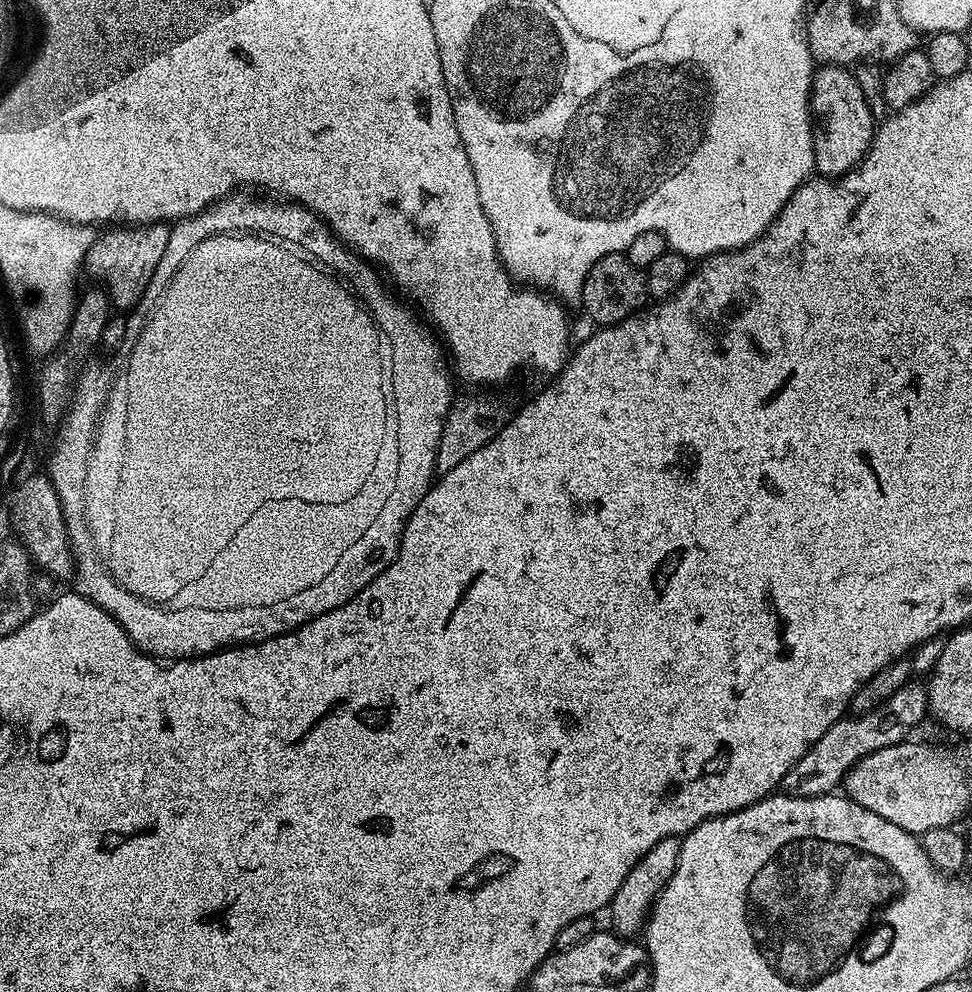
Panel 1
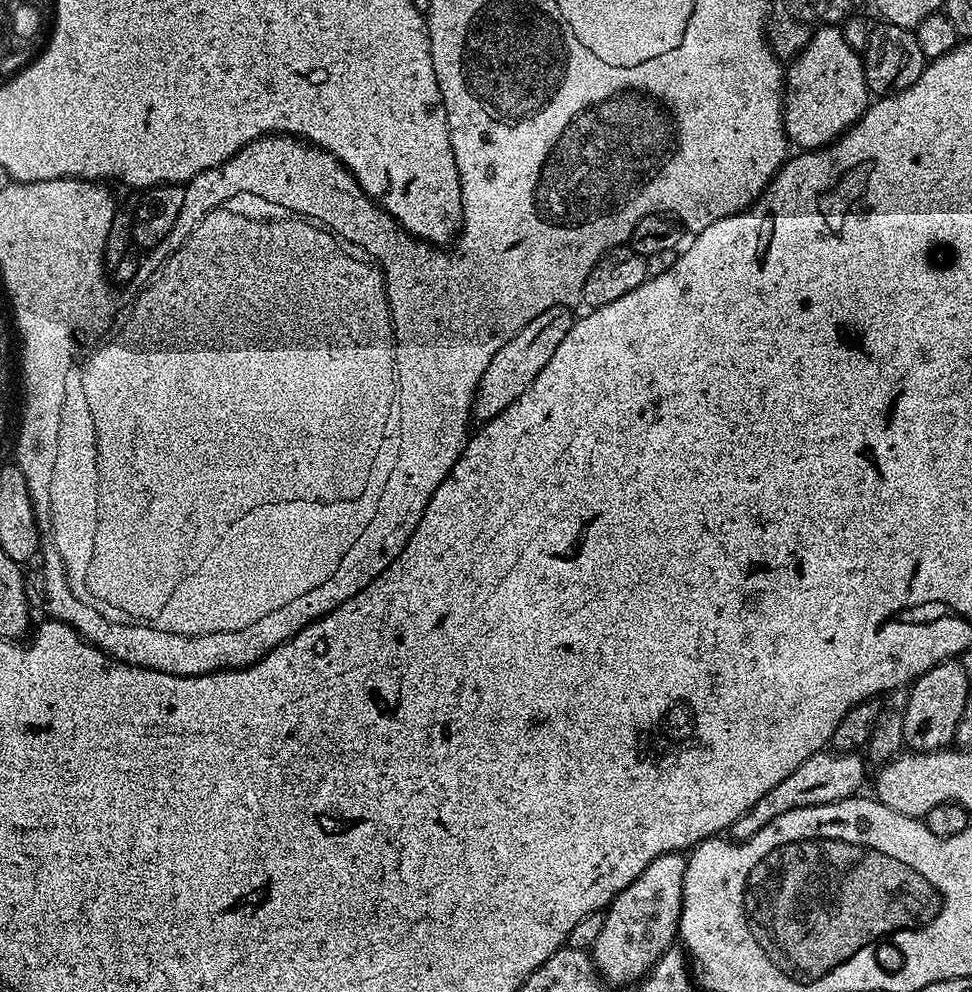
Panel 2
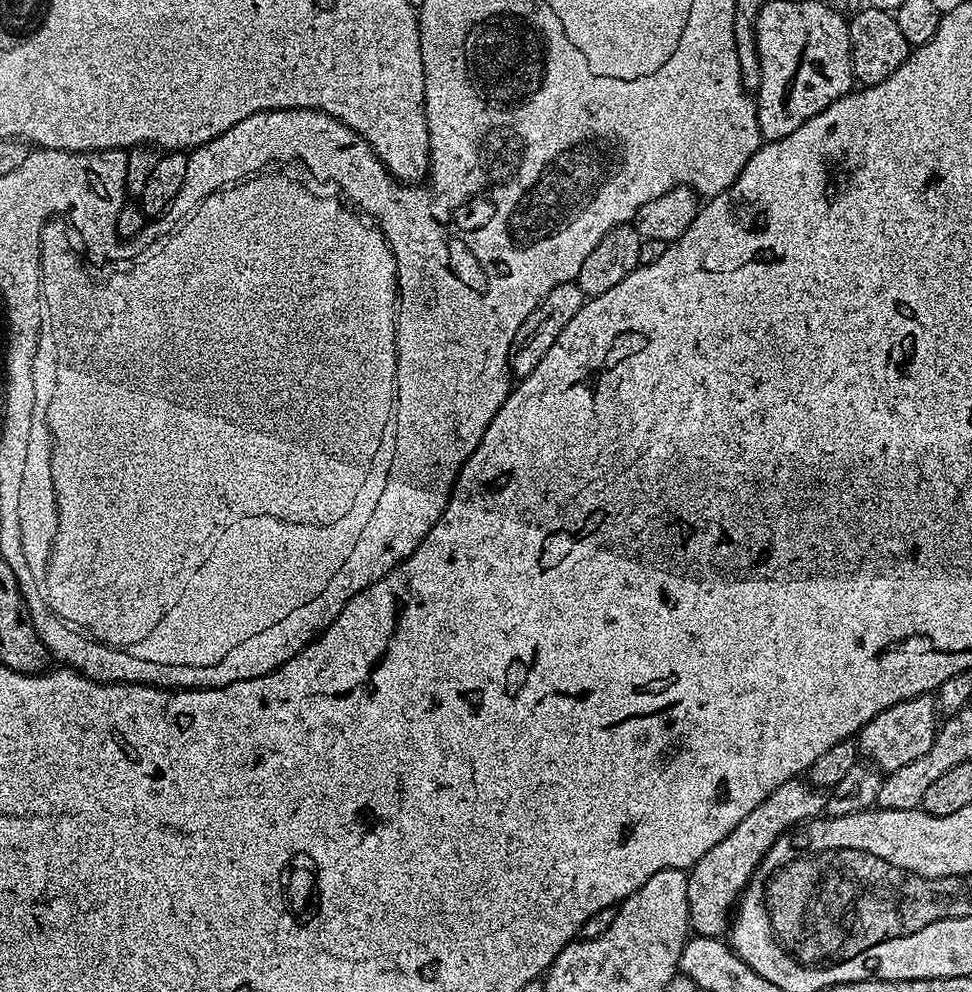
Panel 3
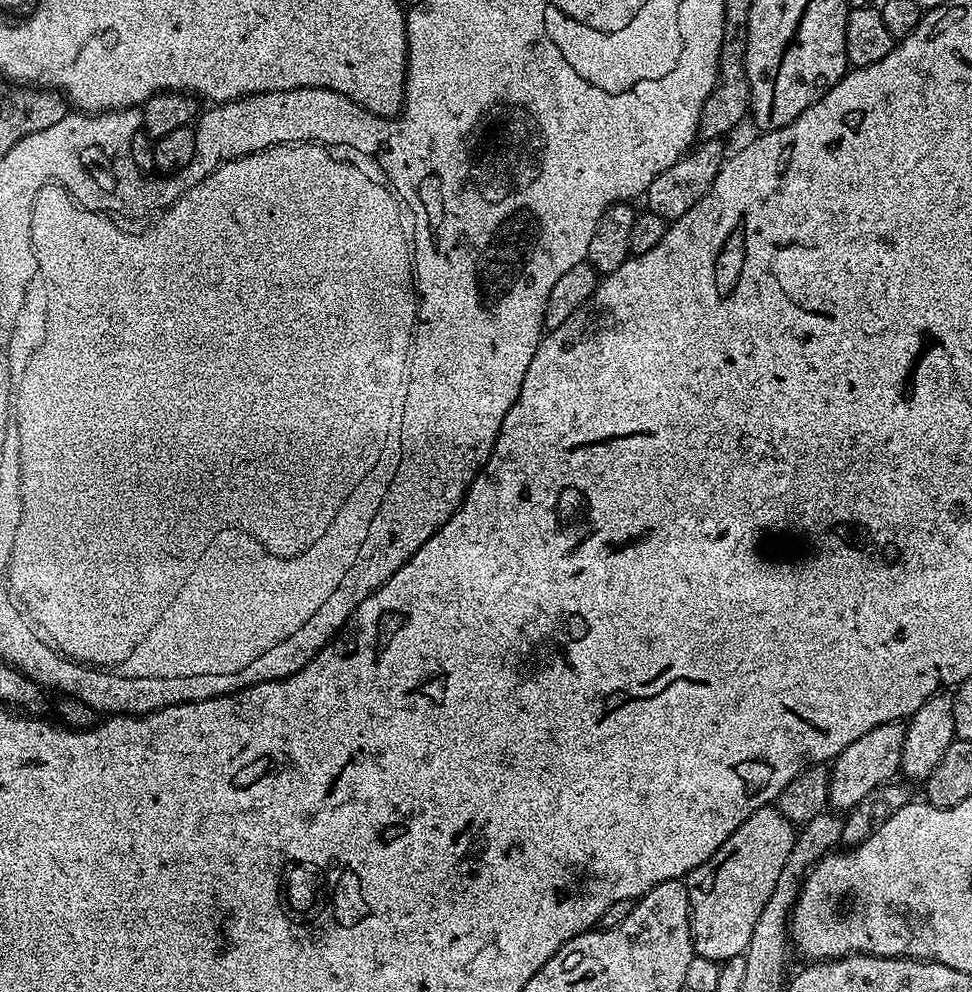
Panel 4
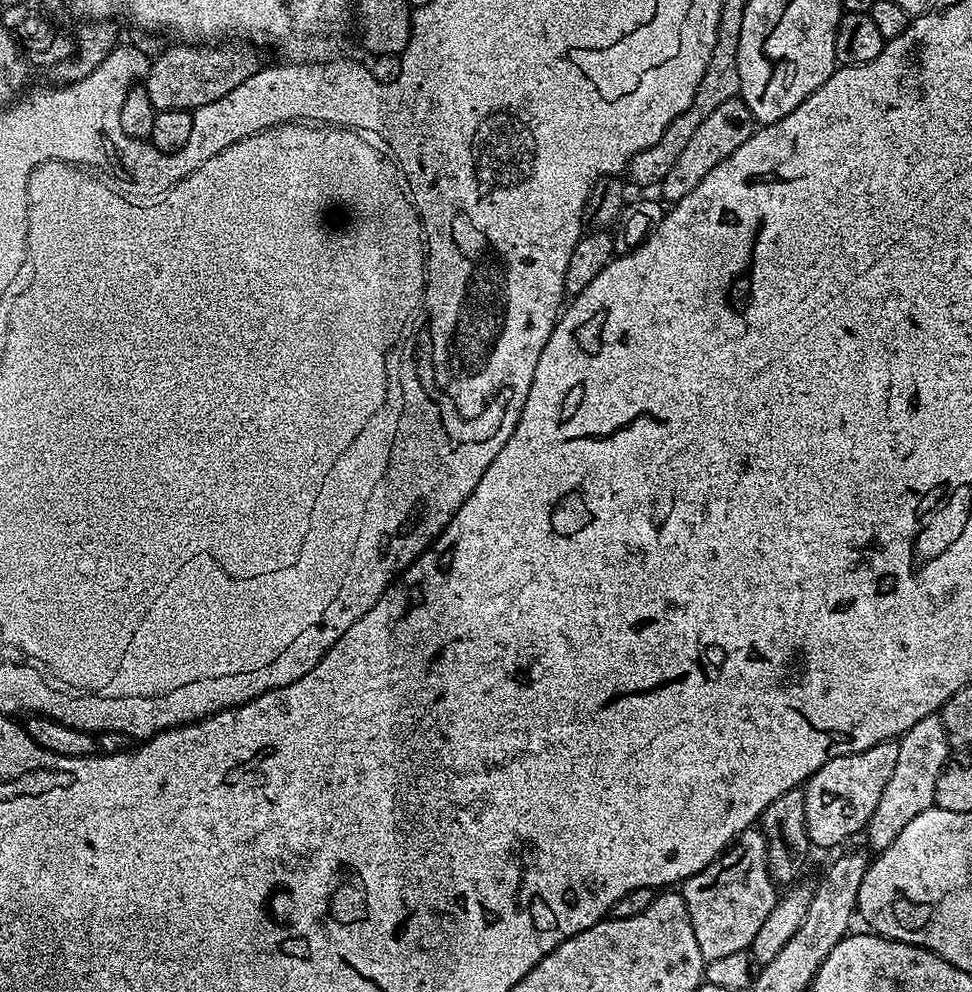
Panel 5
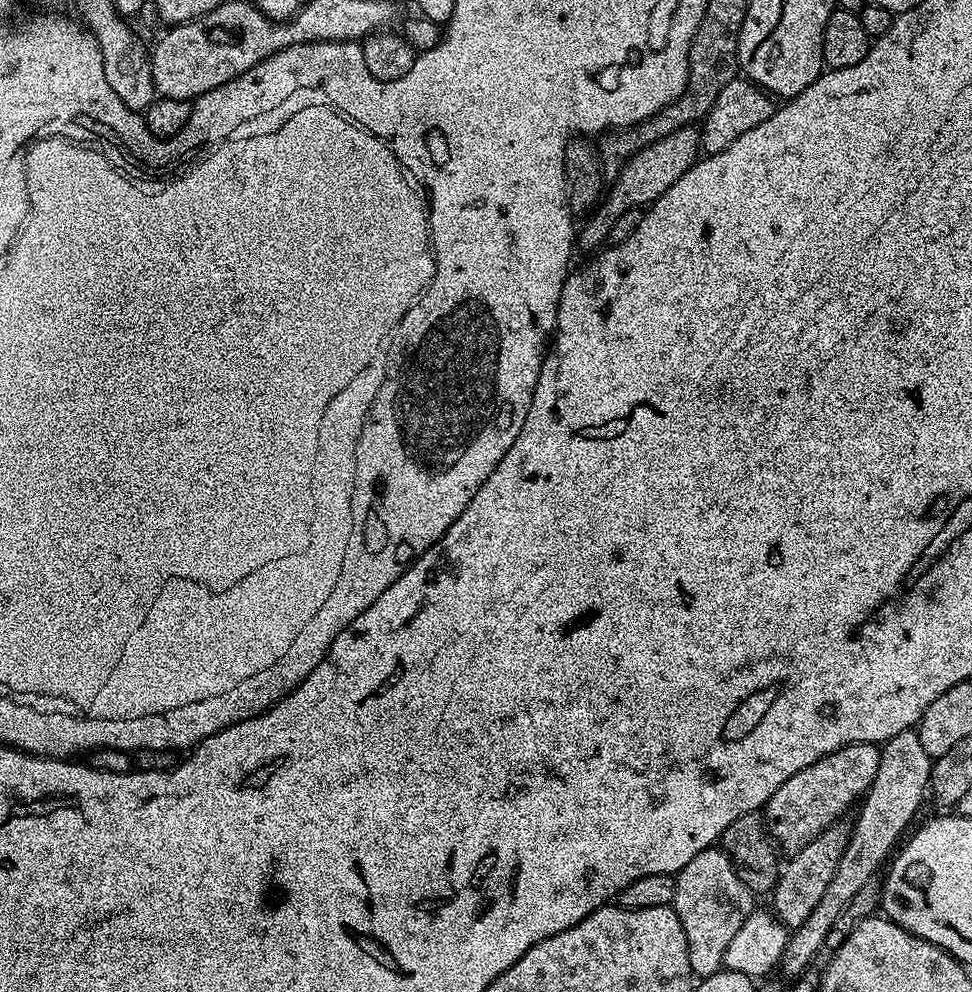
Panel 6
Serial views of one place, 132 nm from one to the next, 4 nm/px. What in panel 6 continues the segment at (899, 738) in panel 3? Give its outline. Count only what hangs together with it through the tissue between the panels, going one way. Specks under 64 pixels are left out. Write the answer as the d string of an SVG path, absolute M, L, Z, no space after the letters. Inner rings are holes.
M847 744L845 748L834 750L834 754L806 766L806 770L798 770L794 778L786 778L762 809L768 832L779 851L791 854L802 850L802 846L814 842L818 834L837 823L843 817L840 815L852 803L855 805L872 785L874 774L878 774L879 761L880 748L877 745Z

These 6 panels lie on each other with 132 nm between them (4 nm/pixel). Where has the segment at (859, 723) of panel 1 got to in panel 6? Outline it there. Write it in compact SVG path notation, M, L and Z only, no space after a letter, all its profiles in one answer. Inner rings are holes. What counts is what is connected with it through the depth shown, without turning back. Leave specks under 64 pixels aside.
M713 846L694 854L683 870L675 873L676 893L672 899L682 930L686 930L686 946L690 954L692 976L713 976L724 968L726 946L738 934L742 922L754 911L754 894L738 878L732 859L723 847Z

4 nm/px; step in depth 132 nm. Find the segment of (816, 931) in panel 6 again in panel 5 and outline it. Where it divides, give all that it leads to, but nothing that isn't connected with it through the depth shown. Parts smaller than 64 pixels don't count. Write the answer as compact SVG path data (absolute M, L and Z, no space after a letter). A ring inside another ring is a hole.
M936 714L918 718L918 722L903 732L895 743L898 746L898 758L894 761L894 770L866 825L868 844L875 850L888 848L908 820L933 807L934 782L938 782L938 774L950 755L950 737Z

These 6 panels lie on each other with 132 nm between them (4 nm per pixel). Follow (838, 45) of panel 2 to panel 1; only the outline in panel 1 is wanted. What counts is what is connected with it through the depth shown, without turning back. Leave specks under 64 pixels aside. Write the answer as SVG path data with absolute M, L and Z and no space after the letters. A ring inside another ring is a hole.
M824 66L812 78L812 137L815 171L824 178L845 176L860 167L878 127L855 75L844 66Z

